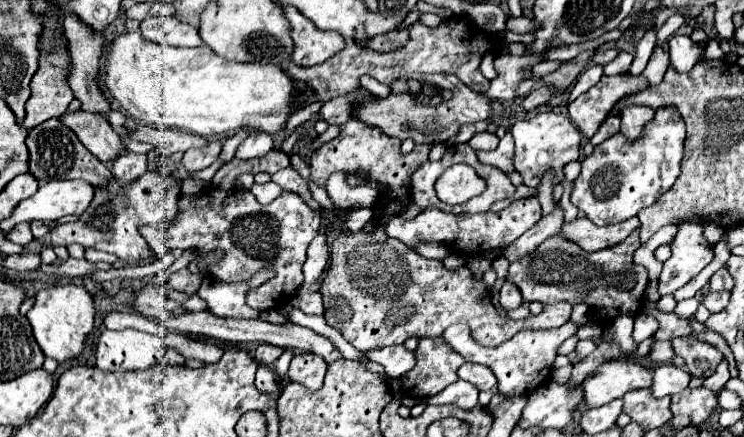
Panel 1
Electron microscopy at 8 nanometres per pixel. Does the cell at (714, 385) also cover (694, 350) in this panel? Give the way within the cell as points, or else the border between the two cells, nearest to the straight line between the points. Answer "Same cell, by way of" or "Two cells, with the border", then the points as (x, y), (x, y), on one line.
Two cells, with the border (705, 378), (710, 377), (716, 371), (717, 365), (719, 365), (719, 363), (724, 358)

